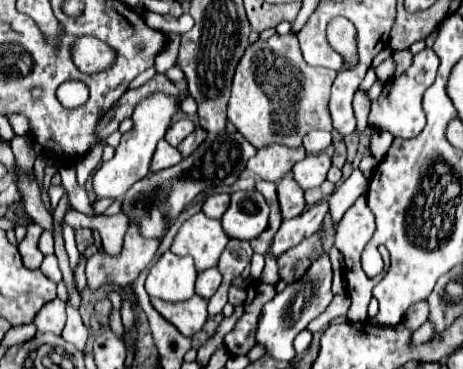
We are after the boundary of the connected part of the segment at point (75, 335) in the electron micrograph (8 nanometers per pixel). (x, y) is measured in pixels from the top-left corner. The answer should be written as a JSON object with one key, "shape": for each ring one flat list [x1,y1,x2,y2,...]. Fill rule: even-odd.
{"shape":[[66,307,66,313,68,313,68,321,66,321,66,327,64,327,64,333,62,337,66,341,70,341,78,351,84,351,86,347,86,339,88,339,88,329,86,325,82,323,80,319,80,313,74,309,74,307]]}

